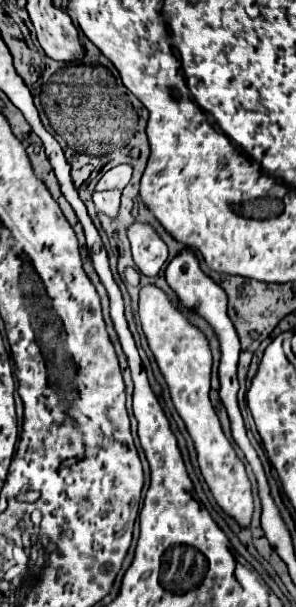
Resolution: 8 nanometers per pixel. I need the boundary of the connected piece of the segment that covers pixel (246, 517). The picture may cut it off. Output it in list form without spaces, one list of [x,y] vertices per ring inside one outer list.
[[[145,285],[145,287],[141,287],[141,293],[139,293],[139,317],[141,317],[141,327],[143,327],[143,331],[145,331],[145,337],[147,337],[147,341],[149,341],[149,347],[151,347],[151,351],[153,351],[153,355],[155,355],[155,361],[157,361],[157,365],[159,365],[159,369],[161,369],[161,373],[163,373],[163,377],[165,377],[165,381],[167,381],[167,385],[169,385],[169,391],[171,391],[171,397],[179,397],[183,403],[181,405],[177,405],[175,401],[173,401],[173,405],[175,405],[175,409],[177,409],[177,413],[181,415],[181,419],[183,419],[183,423],[185,423],[185,427],[187,427],[187,431],[189,431],[189,435],[191,435],[191,439],[193,439],[193,443],[195,443],[195,449],[197,449],[197,455],[199,455],[199,469],[201,469],[201,475],[203,475],[203,479],[205,479],[205,483],[209,485],[209,491],[211,491],[211,495],[215,497],[215,501],[217,501],[217,505],[225,511],[225,515],[229,515],[229,517],[233,517],[241,527],[249,527],[251,525],[251,517],[253,517],[253,495],[251,495],[251,483],[249,483],[249,477],[247,477],[247,471],[245,471],[245,465],[243,465],[243,461],[237,457],[237,453],[235,453],[235,449],[231,447],[231,443],[227,441],[227,437],[225,437],[225,433],[223,433],[223,429],[221,429],[221,423],[219,423],[219,419],[217,419],[217,415],[215,415],[215,411],[213,405],[211,405],[211,401],[209,401],[209,387],[211,387],[211,363],[213,363],[213,359],[211,359],[211,347],[209,347],[209,341],[207,341],[207,337],[205,337],[205,333],[201,331],[201,329],[197,329],[173,303],[171,303],[171,299],[157,287],[157,285]]]

